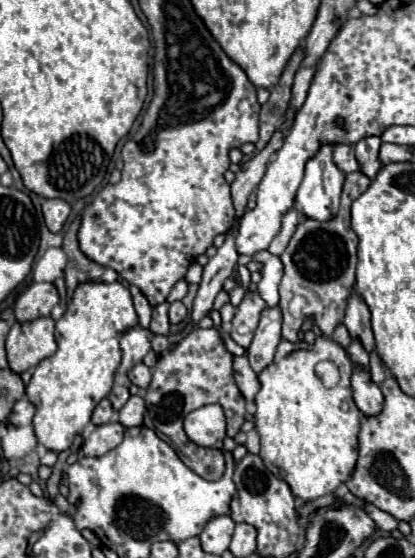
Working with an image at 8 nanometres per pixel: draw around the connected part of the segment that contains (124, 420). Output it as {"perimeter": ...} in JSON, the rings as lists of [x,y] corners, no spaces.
{"perimeter":[[[133,395],[119,411],[117,419],[123,427],[139,427],[143,423],[143,413],[145,413],[145,401],[139,395]]]}

